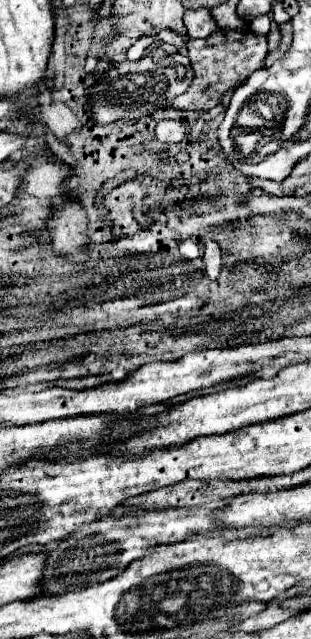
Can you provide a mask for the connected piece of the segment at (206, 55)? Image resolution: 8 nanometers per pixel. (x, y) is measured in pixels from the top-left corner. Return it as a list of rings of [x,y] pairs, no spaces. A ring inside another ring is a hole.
[[[217,29],[209,37],[187,41],[185,45],[189,49],[189,59],[195,77],[189,89],[173,99],[173,107],[179,111],[213,109],[215,105],[221,103],[227,91],[233,91],[235,87],[243,85],[253,71],[263,69],[263,61],[269,53],[265,35],[255,35],[251,31],[235,31],[235,29]]]

